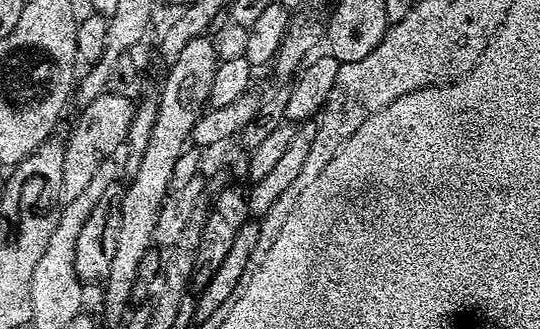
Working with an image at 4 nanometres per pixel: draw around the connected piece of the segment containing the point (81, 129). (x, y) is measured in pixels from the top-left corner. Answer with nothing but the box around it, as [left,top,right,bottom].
[62,90,135,201]

